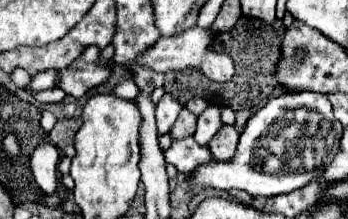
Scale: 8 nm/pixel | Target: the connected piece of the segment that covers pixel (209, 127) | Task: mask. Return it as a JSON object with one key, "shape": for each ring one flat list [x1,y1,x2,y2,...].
{"shape":[[209,105,199,117,197,117,197,131,195,131,195,141,201,145,207,145,211,137,221,129,221,109,217,105]]}

